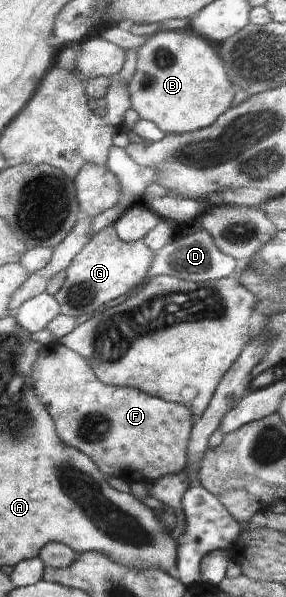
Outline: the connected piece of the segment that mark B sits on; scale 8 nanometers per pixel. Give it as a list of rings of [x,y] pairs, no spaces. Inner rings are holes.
[[[161,30],[149,36],[136,50],[136,70],[127,88],[131,107],[140,119],[154,122],[164,133],[190,133],[209,127],[225,110],[231,108],[235,86],[231,84],[223,62],[209,41],[188,30]]]

